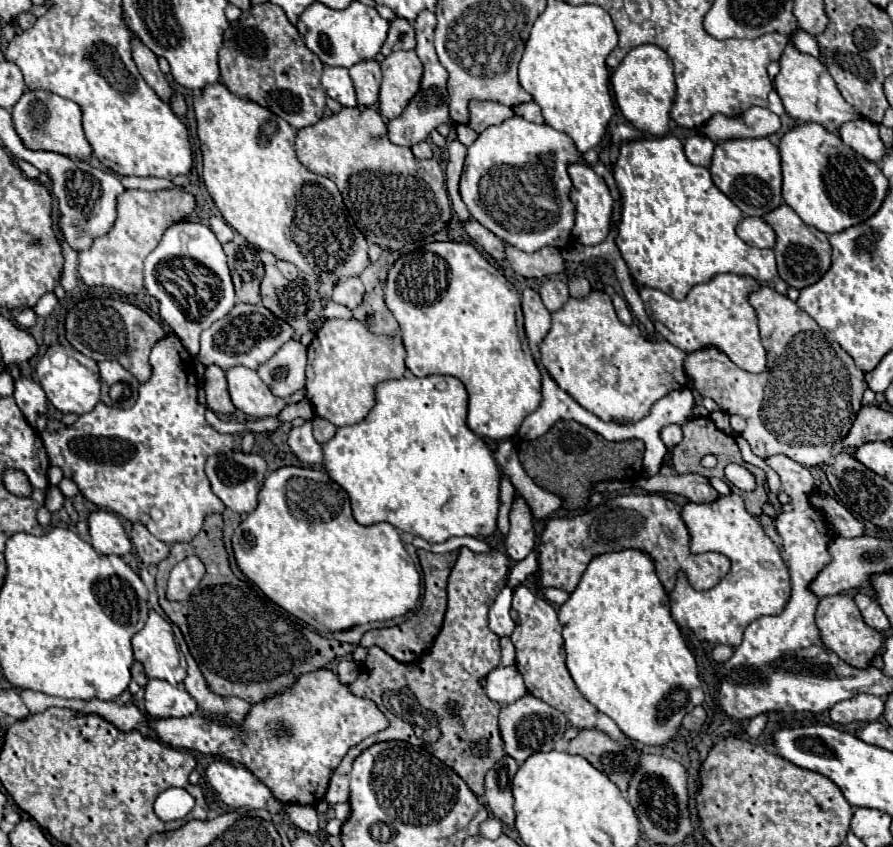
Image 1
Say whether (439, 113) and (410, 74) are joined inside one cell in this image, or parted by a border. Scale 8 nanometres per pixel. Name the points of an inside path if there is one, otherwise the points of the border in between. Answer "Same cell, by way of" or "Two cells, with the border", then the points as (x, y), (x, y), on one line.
Two cells, with the border (387, 122), (401, 116), (409, 102), (419, 93), (424, 66), (414, 50)

